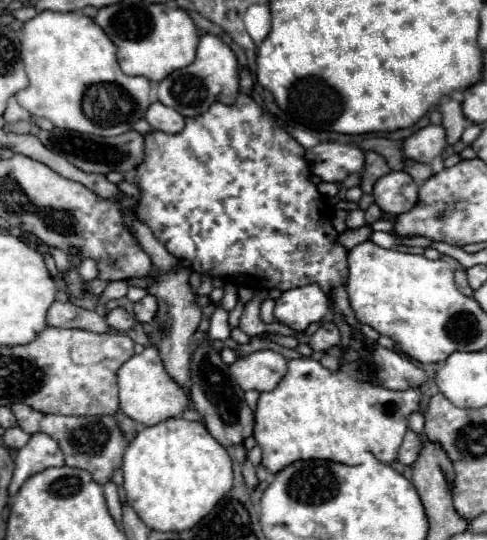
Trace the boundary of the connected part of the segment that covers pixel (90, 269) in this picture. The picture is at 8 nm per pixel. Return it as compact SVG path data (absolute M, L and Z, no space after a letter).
M90 258L83 259L77 268L77 272L85 281L90 281L98 277L97 264Z

